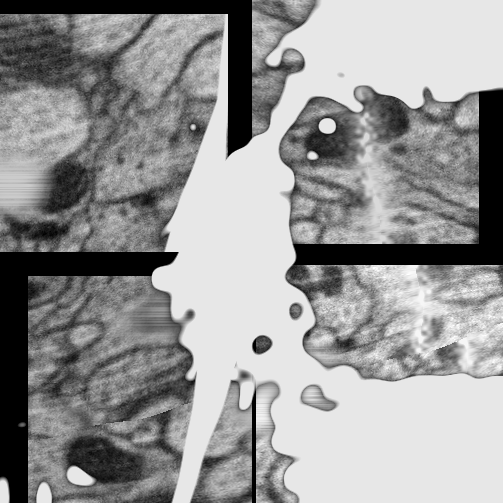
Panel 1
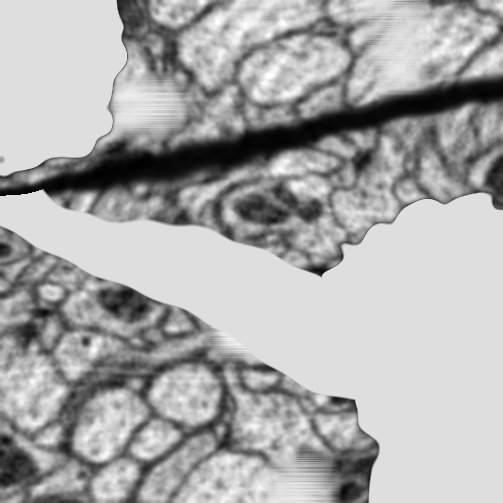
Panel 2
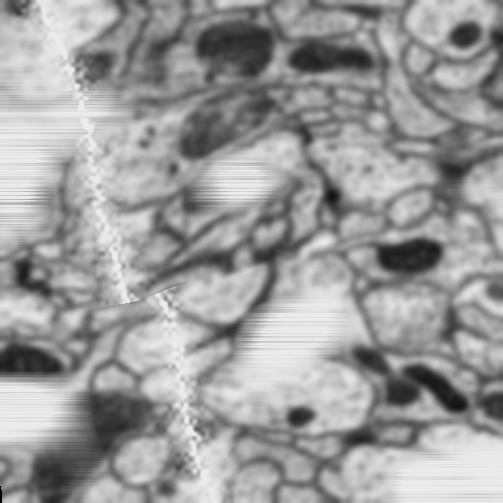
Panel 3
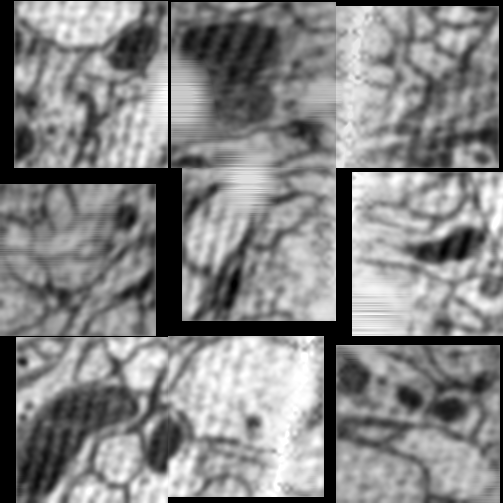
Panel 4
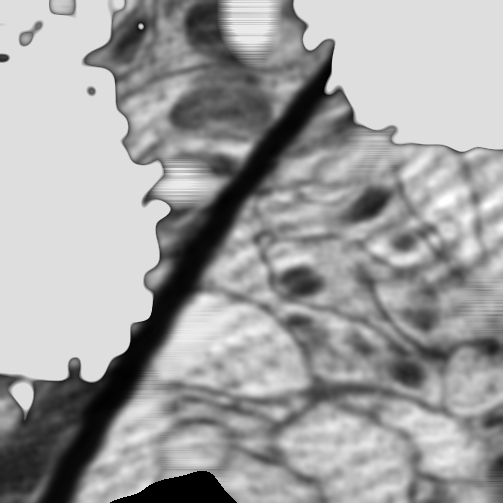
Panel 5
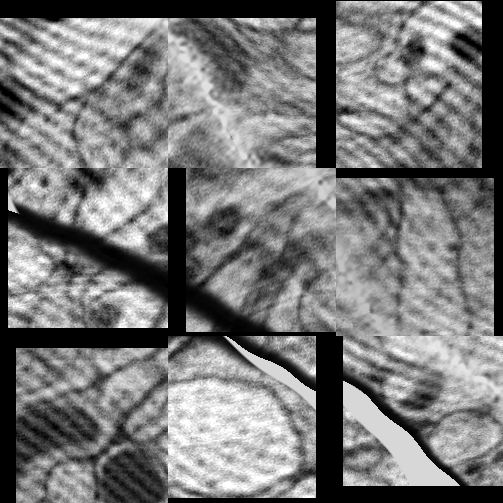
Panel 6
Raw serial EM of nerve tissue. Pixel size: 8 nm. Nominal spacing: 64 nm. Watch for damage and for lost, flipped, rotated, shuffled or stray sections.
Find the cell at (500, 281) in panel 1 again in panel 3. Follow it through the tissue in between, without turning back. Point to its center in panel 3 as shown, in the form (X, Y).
(411, 208)

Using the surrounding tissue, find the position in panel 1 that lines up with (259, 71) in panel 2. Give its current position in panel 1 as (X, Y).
(207, 61)

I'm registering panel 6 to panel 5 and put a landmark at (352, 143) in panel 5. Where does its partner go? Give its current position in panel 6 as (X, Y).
(370, 223)

